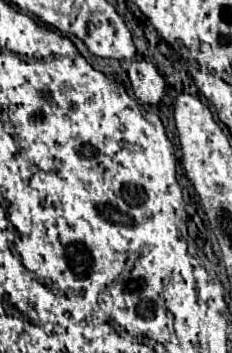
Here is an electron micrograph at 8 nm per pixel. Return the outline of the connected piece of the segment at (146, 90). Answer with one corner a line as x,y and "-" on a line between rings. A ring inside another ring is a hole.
134,60
128,68
128,78
134,90
134,96
140,102
158,106
166,94
166,80
158,74
152,62

